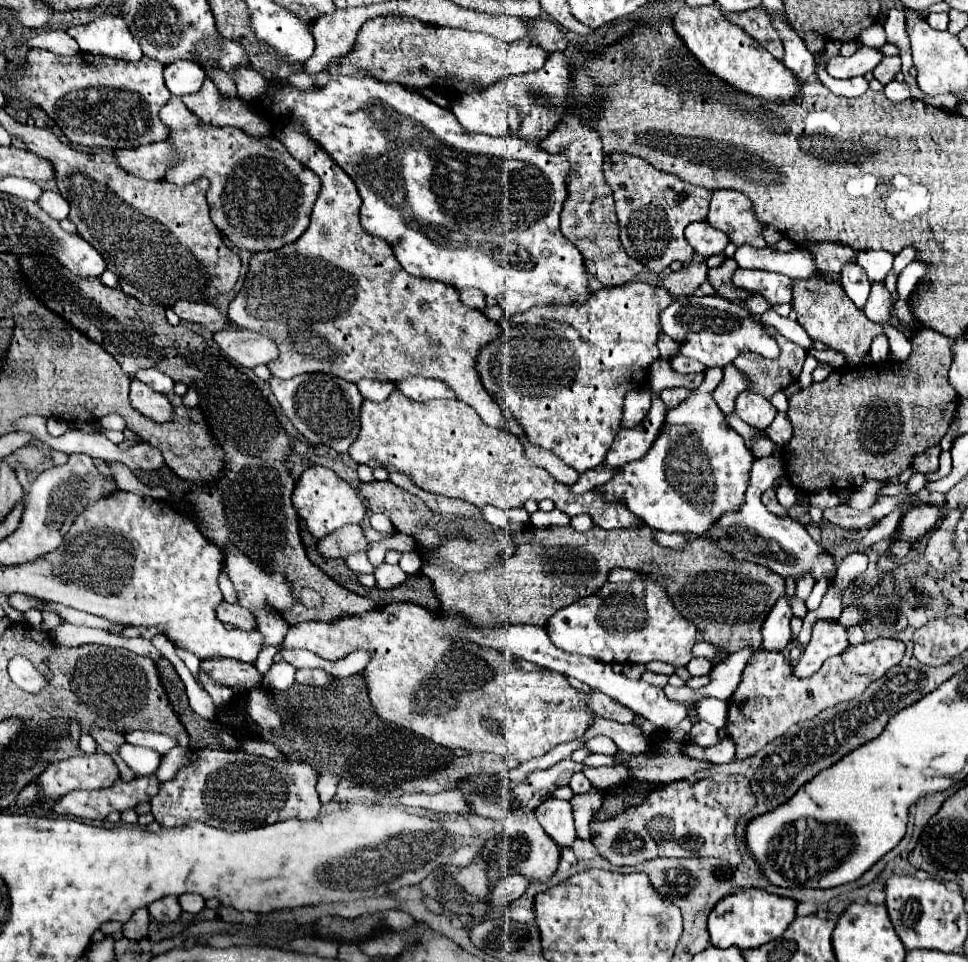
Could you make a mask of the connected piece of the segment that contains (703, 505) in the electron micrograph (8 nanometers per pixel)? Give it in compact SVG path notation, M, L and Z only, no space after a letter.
M707 368L703 386L695 390L699 396L667 412L667 424L647 456L621 466L611 482L599 486L609 500L625 500L627 508L653 530L701 536L723 514L737 512L743 506L755 458L711 398L721 378L723 370Z

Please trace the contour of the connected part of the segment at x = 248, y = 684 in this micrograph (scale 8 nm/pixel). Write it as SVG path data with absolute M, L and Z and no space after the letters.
M207 658L201 662L201 668L221 686L243 686L251 690L261 684L261 674L255 664L245 664L233 658Z

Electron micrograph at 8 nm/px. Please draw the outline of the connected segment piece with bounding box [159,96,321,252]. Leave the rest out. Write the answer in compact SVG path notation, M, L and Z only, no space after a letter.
M171 96L167 106L159 110L159 118L169 128L167 140L175 148L175 162L167 168L165 180L184 186L195 178L209 178L211 220L233 246L251 252L277 250L295 242L307 230L321 180L313 170L297 162L283 142L275 136L255 138L239 128L207 126L177 96Z

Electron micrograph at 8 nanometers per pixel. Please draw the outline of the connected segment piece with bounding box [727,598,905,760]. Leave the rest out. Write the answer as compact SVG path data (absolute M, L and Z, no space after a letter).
M779 598L779 602L773 606L769 618L765 618L763 624L763 650L773 652L755 652L751 656L747 668L743 670L741 684L729 700L727 730L737 746L735 760L745 760L753 756L767 742L781 736L789 726L799 724L803 720L811 720L821 710L835 706L843 700L857 698L871 682L879 680L889 668L897 666L905 654L905 644L901 640L875 638L859 646L849 646L843 654L829 658L811 678L799 680L791 674L791 662L779 652L785 650L791 640L791 618L793 610L789 600Z

